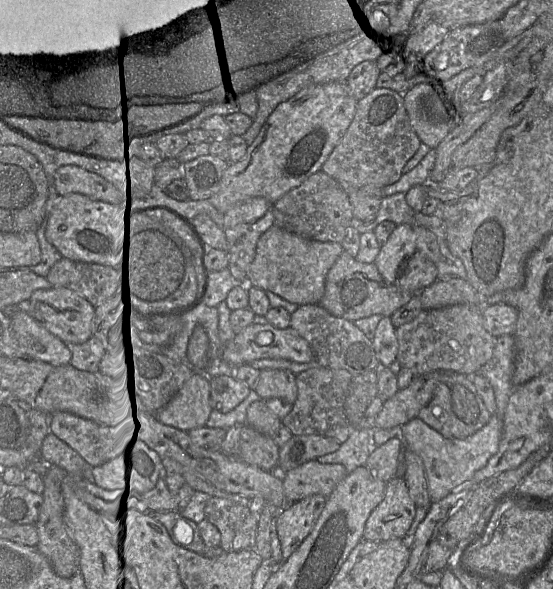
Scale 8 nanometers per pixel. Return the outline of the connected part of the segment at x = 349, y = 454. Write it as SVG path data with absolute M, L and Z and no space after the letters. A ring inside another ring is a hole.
M353 428L348 440L337 451L321 456L316 461L322 464L341 464L348 473L352 472L357 467L366 465L376 448L372 435L372 428Z

